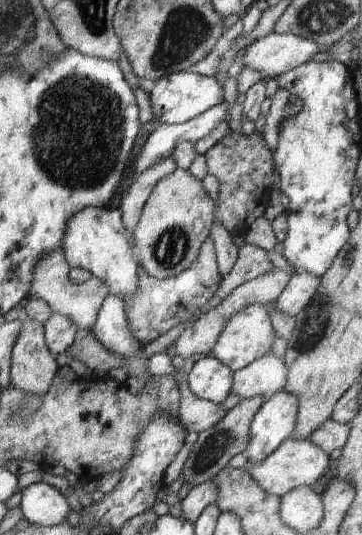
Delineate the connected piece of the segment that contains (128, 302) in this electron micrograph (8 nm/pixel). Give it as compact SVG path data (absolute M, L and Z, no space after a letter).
M210 235L203 241L199 255L191 267L182 271L178 276L160 280L151 277L143 267L139 267L137 275L139 276L137 293L133 299L125 299L124 302L125 317L131 329L131 335L146 344L155 341L157 337L177 327L179 323L187 323L187 319L194 317L195 313L215 295L222 281L215 260L215 245Z

